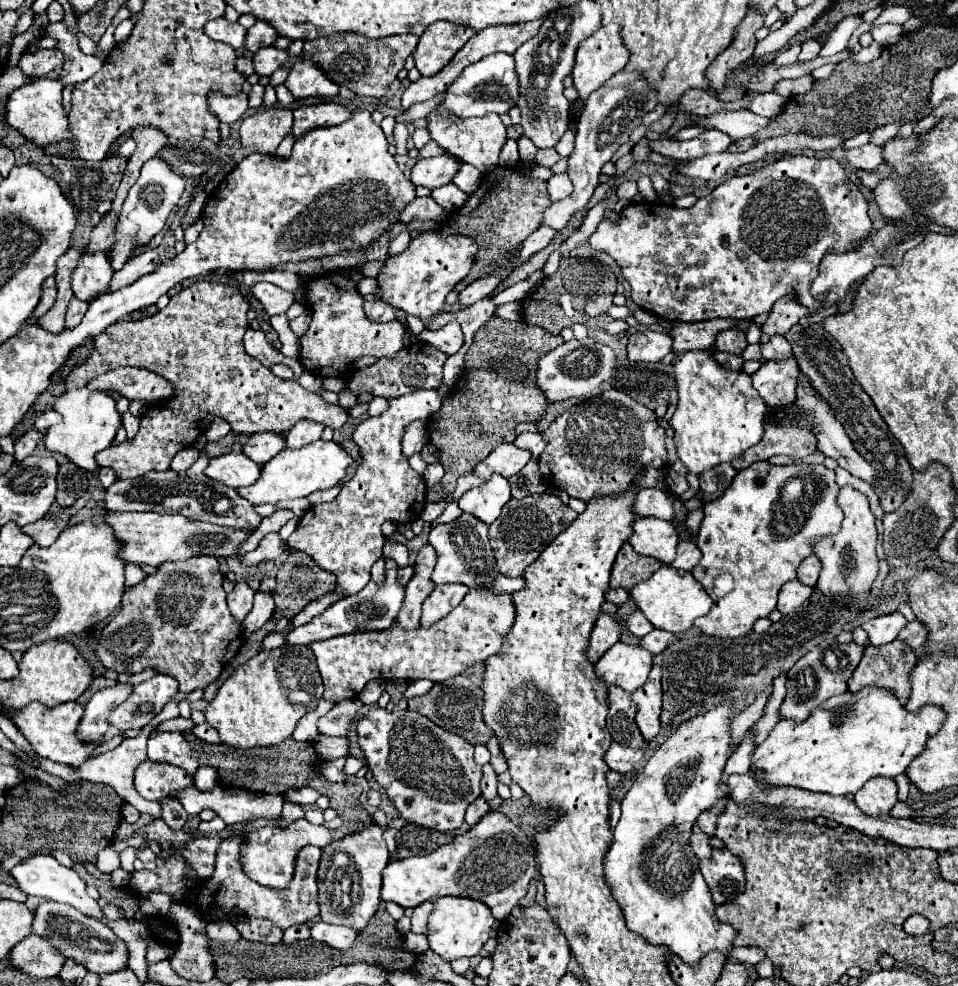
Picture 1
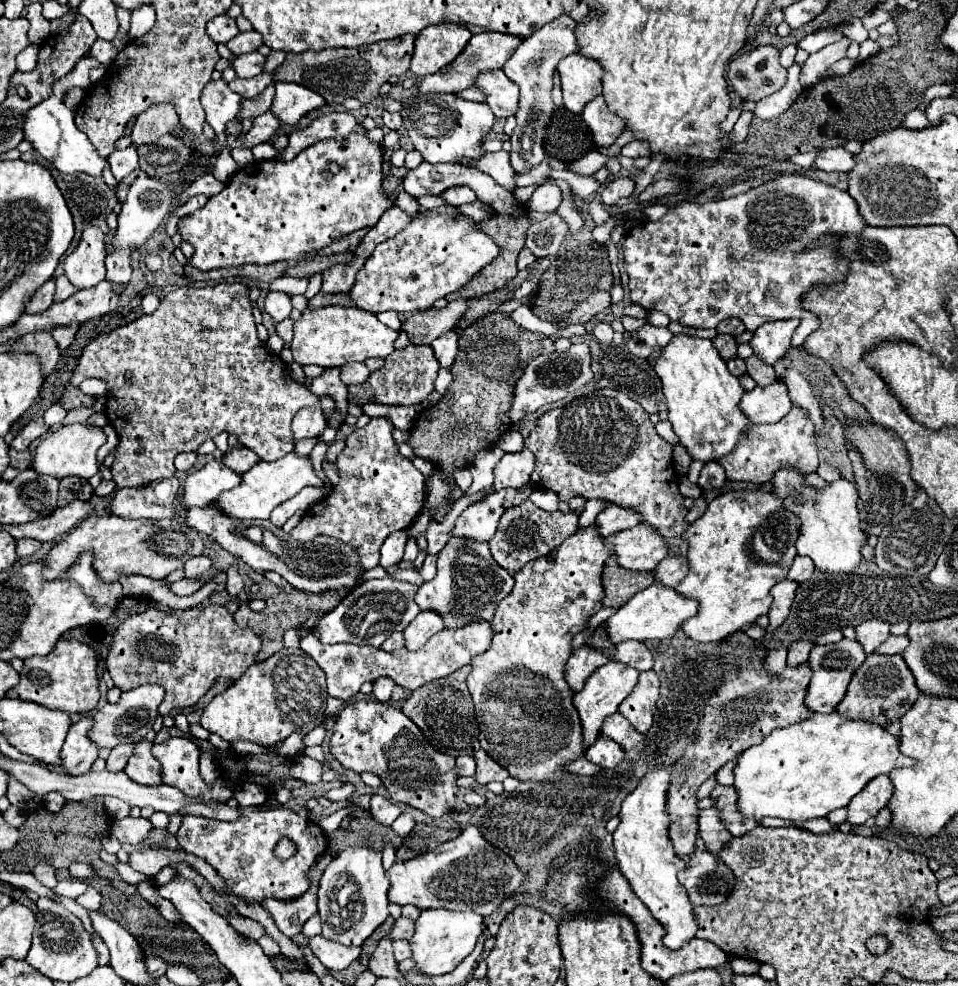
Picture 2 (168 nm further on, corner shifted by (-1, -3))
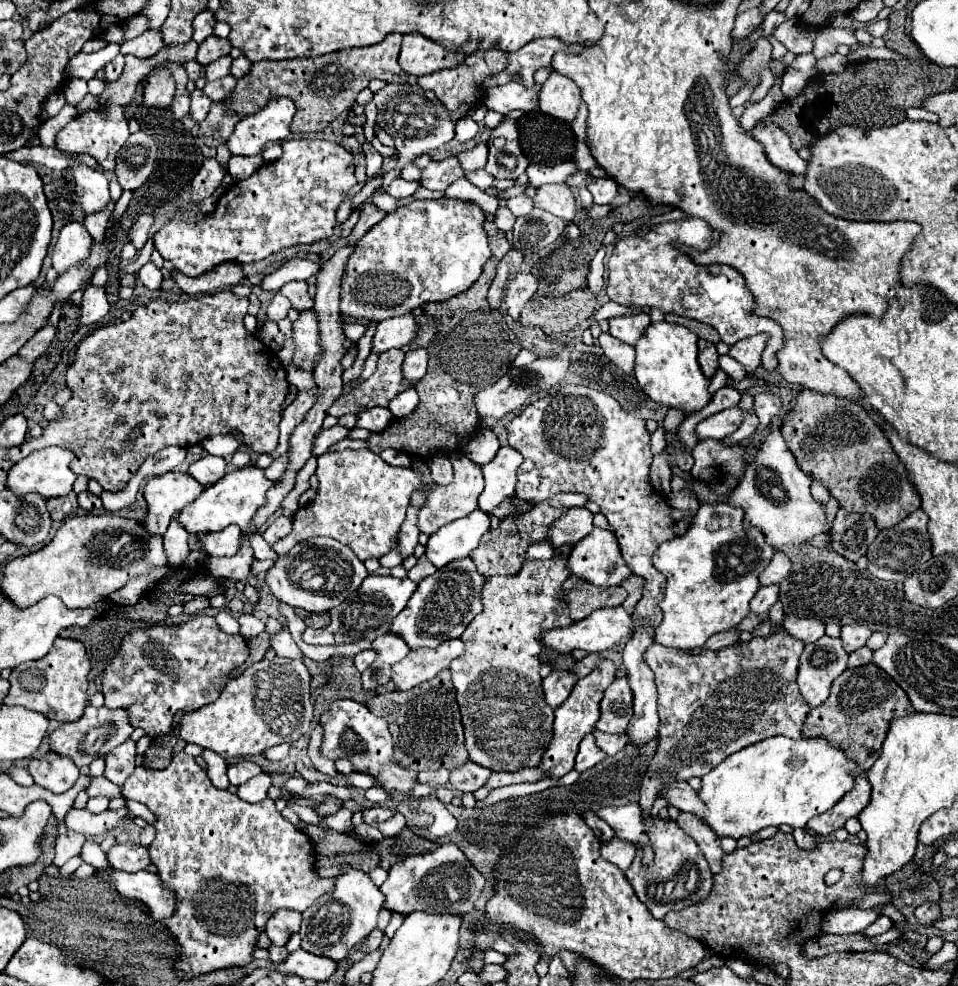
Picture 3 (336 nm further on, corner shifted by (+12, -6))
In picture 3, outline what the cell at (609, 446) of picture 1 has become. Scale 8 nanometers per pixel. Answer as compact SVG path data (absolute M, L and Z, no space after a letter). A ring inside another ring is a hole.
M562 385L556 393L546 395L544 399L538 399L530 403L522 415L514 417L508 427L508 443L512 449L520 451L524 461L518 469L518 487L516 487L516 497L532 503L542 503L558 493L582 493L590 501L594 501L600 511L608 517L608 523L618 539L618 545L624 553L624 561L632 565L632 573L640 575L646 579L646 591L640 603L636 605L634 613L638 617L648 617L648 625L644 629L638 629L632 635L632 641L624 645L624 665L626 665L626 677L632 685L634 693L634 717L628 725L628 737L634 743L648 743L656 731L658 731L658 711L656 711L656 683L654 683L654 673L644 661L644 651L654 643L654 629L662 621L662 611L658 607L662 593L666 589L666 577L654 567L652 557L658 549L660 543L668 541L674 537L672 533L672 523L674 519L670 517L670 505L664 493L656 491L650 483L650 465L652 465L652 451L650 451L650 433L646 429L646 421L638 419L630 413L626 413L618 401L602 391L588 389L584 385Z

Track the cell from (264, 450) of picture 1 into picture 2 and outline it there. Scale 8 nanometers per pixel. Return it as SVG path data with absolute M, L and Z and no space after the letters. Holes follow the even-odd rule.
M237 446L237 448L231 448L227 454L223 454L221 462L225 466L229 466L231 470L235 470L237 474L243 474L251 466L255 466L259 462L259 458L257 458L257 454L253 450L243 448L243 446Z

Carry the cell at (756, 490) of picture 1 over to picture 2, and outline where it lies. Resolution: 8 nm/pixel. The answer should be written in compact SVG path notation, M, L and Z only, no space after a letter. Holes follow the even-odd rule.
M731 490L723 496L709 502L705 514L697 518L689 530L685 532L685 542L689 544L687 562L689 572L681 584L677 584L677 592L685 598L693 598L699 602L699 610L693 618L681 624L681 632L695 642L719 642L725 636L741 630L747 624L753 624L757 616L767 614L773 602L769 590L785 580L793 558L797 556L795 540L799 536L799 522L791 512L785 512L779 498L771 492L753 492L753 490Z

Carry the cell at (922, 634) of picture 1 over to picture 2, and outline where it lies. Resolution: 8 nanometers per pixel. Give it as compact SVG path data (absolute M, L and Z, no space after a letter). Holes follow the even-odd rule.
M889 636L887 642L875 650L875 654L887 654L887 656L893 656L893 654L901 654L909 644L909 638L907 636Z

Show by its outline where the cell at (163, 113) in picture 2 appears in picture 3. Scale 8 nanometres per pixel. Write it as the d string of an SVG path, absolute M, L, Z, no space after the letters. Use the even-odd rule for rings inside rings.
M156 69L152 71L152 75L146 81L144 87L144 101L142 107L144 109L164 109L170 107L174 99L174 81L172 75L166 69Z

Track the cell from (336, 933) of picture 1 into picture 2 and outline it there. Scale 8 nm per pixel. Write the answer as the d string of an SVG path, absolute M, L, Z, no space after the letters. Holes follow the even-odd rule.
M323 936L311 938L307 942L307 946L319 958L319 962L325 968L329 968L329 970L345 970L361 954L361 948L353 948L353 946L343 946L343 944L337 944L337 942L329 942Z

